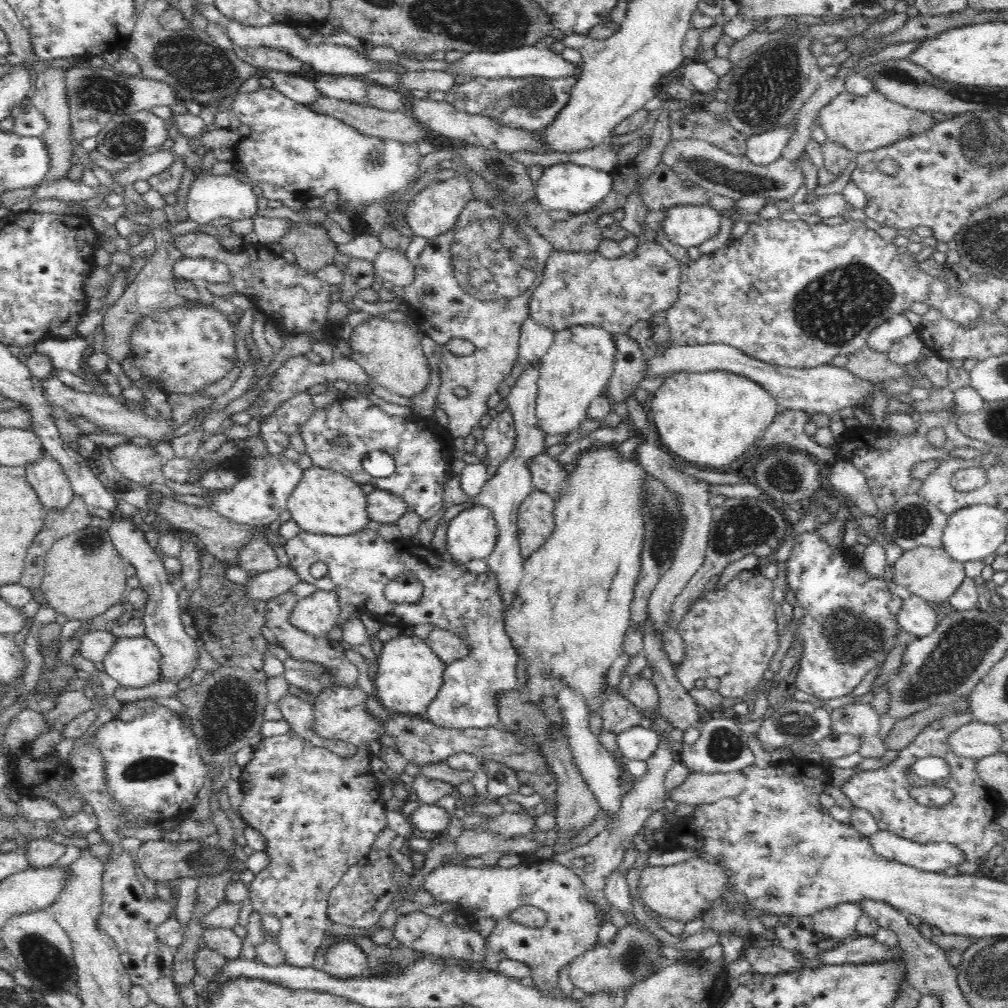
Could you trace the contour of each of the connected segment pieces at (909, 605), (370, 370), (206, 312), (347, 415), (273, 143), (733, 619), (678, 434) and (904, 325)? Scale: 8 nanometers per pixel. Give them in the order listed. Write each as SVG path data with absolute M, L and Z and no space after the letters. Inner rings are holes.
M911 594L909 598L902 600L896 622L906 632L921 638L935 630L940 617L935 605Z
M380 318L358 325L351 335L352 354L357 362L381 387L400 396L420 396L432 384L430 360L421 346L422 335L405 322L392 323Z
M212 305L202 306L202 308L164 310L156 316L142 318L136 326L130 340L130 353L136 353L140 369L166 384L170 394L184 393L188 395L198 392L210 383L220 380L233 365L236 338L232 323L222 313L216 311Z
M366 397L339 399L332 408L318 408L316 414L308 420L301 436L305 442L307 454L316 467L338 472L354 480L357 484L368 484L399 496L406 501L410 511L422 518L430 518L442 511L444 478L450 469L452 450L446 442L432 432L424 422L412 422L408 418L387 415L382 408L374 405ZM338 437L350 440L352 446L348 452L333 448ZM380 450L392 456L395 471L392 476L377 478L366 472L363 467L364 456L369 452Z
M260 85L256 90L235 93L231 104L231 117L234 122L251 126L251 134L236 147L236 159L246 168L245 175L248 179L255 184L274 183L293 193L302 202L313 197L322 197L330 189L337 189L342 200L346 198L355 206L368 206L398 190L402 190L403 195L407 191L404 188L409 188L410 180L418 171L418 162L422 160L416 145L404 146L391 140L364 136L338 117L296 102L274 86L266 88Z
M759 568L743 578L733 579L725 590L703 591L693 602L690 611L678 622L678 629L686 641L686 655L676 669L680 685L690 691L696 680L708 677L721 679L717 692L722 699L734 698L747 703L759 684L768 664L780 652L782 628L776 620L776 605L772 597L774 582L762 576Z
M684 369L672 373L648 401L665 449L678 460L714 468L742 456L780 409L776 397L758 381L730 369Z
M904 314L892 316L867 336L867 348L876 352L887 353L900 340L913 336L916 329Z

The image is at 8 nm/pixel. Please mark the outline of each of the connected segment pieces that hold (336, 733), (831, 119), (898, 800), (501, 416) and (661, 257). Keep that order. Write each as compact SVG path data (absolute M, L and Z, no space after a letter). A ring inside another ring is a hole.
M358 685L356 686L336 686L333 690L324 692L321 696L315 698L314 702L314 720L310 722L310 728L308 731L312 735L320 739L333 739L342 741L351 741L352 744L356 744L359 749L359 754L351 760L342 760L330 752L313 745L309 738L305 738L303 734L296 730L290 730L287 734L280 734L280 736L270 736L270 738L263 738L261 743L253 746L254 756L252 760L241 767L241 774L238 779L239 784L243 792L243 801L239 810L239 815L242 816L243 821L260 833L266 838L266 851L270 855L271 862L266 870L259 872L249 886L249 894L252 897L252 905L254 908L260 911L262 914L273 913L281 920L281 929L275 943L279 948L280 953L284 956L284 963L287 966L295 968L311 968L315 959L317 948L325 942L324 930L330 924L330 919L327 916L327 906L329 902L329 896L331 890L340 882L340 879L346 874L346 871L360 860L364 860L365 856L370 852L372 844L376 842L376 838L390 827L390 814L386 808L386 801L382 799L382 790L384 790L384 784L380 783L380 779L376 777L376 774L372 772L372 757L373 753L370 751L370 746L374 742L379 742L380 738L389 736L389 729L386 724L381 721L381 718L374 716L370 710L368 710L368 697L369 695L362 690Z
M844 90L820 110L817 120L822 124L827 138L844 144L856 154L876 152L880 148L894 146L902 140L924 136L932 132L939 122L934 118L934 112L892 100L880 90L870 91L864 96Z
M957 715L950 719L943 719L942 723L924 730L924 733L920 734L913 744L901 750L900 756L894 760L892 765L870 771L861 771L852 782L848 782L844 786L842 791L856 807L872 814L880 829L921 843L952 841L958 844L958 847L966 850L968 860L986 856L992 848L996 848L998 844L1003 842L1002 828L999 823L1000 817L1004 814L1004 801L997 790L978 780L973 771L976 761L953 756L944 743L950 732L972 722L973 717L970 715ZM931 757L944 760L950 767L950 774L946 778L941 778L936 784L948 785L956 791L956 798L943 808L916 804L907 793L908 783L934 784L930 780L908 772L908 768L916 762Z
M509 409L498 413L498 416L483 429L482 441L487 448L482 463L488 480L491 480L498 474L500 466L515 447L515 422Z
M645 242L635 252L618 258L607 258L597 251L558 251L544 266L541 282L534 287L534 298L530 300L530 317L542 329L558 332L576 325L590 324L610 332L614 337L627 335L632 326L653 319L658 312L668 312L680 302L680 286L683 280L683 265L662 244Z

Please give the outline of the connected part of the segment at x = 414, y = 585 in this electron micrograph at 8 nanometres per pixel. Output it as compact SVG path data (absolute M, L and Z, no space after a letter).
M402 571L385 584L384 596L396 605L420 604L424 598L424 583L414 573Z

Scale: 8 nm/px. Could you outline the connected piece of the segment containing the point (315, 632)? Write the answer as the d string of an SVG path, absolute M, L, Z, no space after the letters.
M318 590L294 606L289 623L314 638L326 638L338 625L341 604L333 592Z

